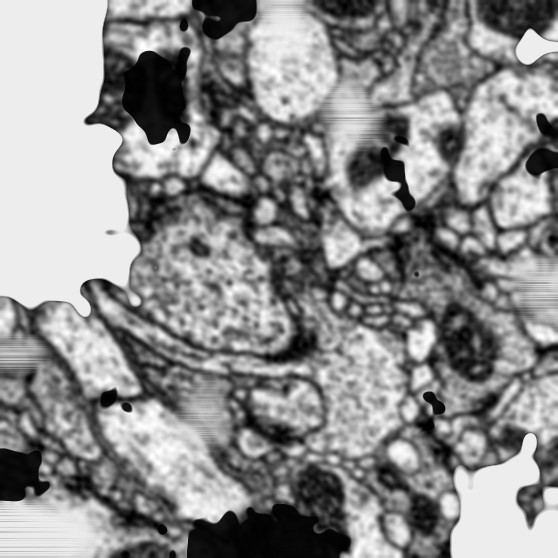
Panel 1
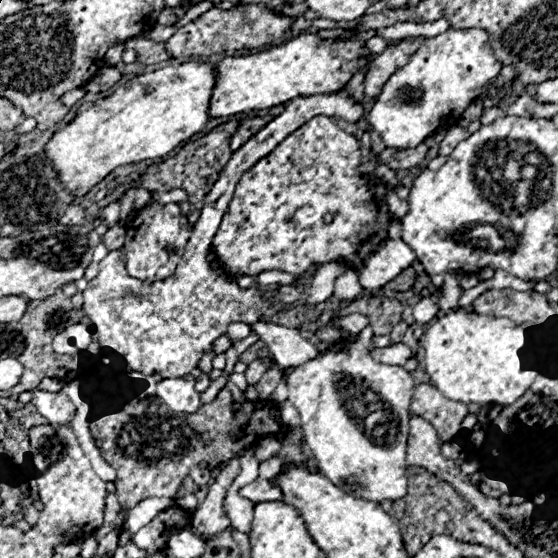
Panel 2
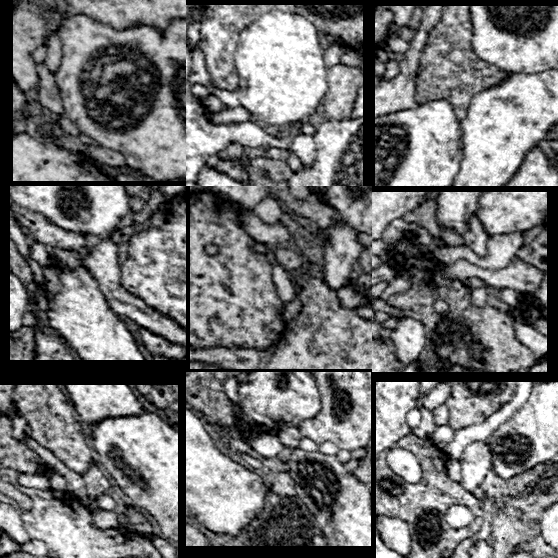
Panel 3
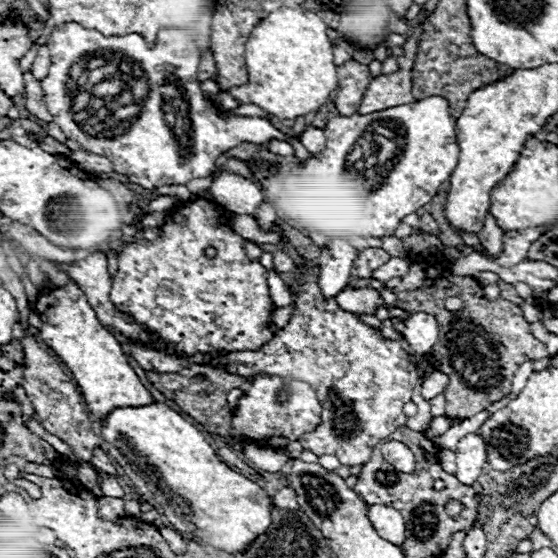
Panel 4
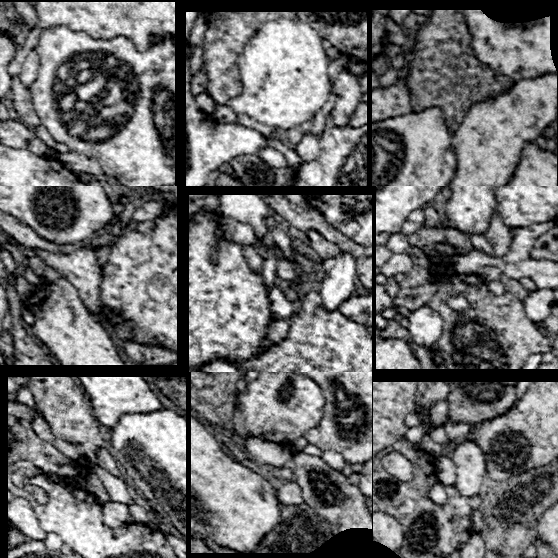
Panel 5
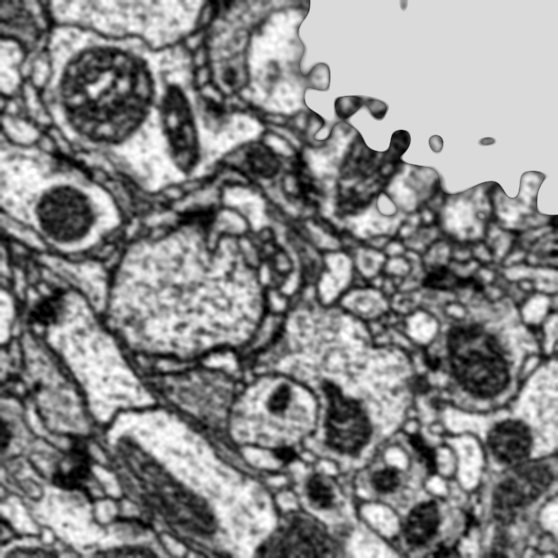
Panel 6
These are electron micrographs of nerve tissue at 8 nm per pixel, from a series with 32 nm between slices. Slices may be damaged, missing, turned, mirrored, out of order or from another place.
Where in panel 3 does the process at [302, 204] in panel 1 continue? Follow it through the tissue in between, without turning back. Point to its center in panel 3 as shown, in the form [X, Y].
[301, 189]

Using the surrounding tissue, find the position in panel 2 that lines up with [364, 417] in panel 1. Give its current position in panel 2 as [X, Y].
[121, 316]

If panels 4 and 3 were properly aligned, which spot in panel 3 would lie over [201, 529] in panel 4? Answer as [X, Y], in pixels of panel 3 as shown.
[199, 517]

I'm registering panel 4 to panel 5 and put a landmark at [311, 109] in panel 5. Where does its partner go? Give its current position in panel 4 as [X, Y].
[317, 98]

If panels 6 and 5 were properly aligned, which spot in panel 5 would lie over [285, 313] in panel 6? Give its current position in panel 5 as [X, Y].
[288, 321]

